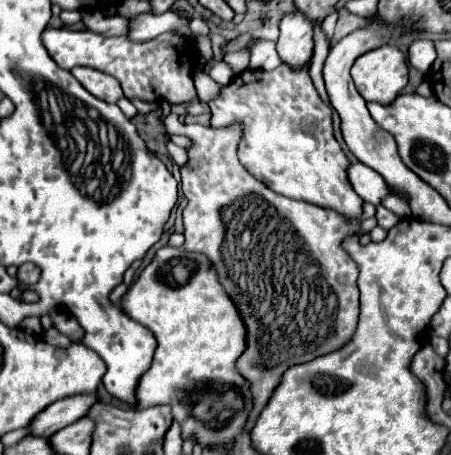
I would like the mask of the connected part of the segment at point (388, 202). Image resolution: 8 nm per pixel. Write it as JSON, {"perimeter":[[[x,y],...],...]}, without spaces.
{"perimeter":[[[389,194],[385,197],[381,202],[381,205],[394,212],[400,218],[411,216],[409,203],[395,194]]]}

